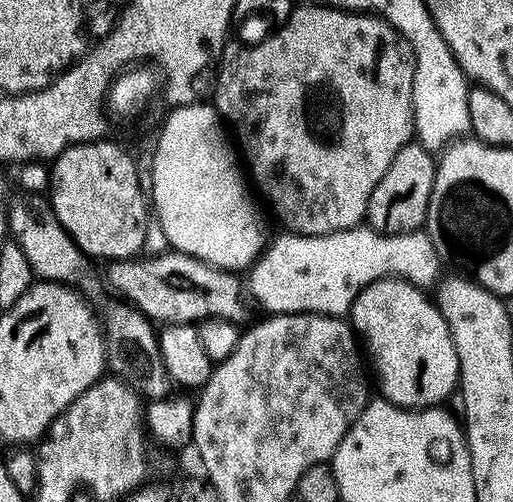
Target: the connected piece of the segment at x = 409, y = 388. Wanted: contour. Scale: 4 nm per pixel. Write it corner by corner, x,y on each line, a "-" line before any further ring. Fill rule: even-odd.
400,278
376,280
365,285
365,289
353,300
351,309
352,327
363,341
367,356
373,359
377,380
381,383
380,395
399,408
420,410
440,405
449,395
454,395
459,384
459,362
455,354
453,339
440,308
429,300
422,289
416,288

